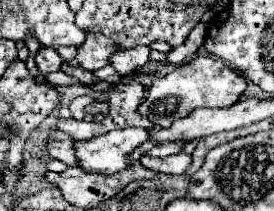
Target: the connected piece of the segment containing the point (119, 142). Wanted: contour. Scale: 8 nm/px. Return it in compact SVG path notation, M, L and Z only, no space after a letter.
M130 127L110 131L88 141L74 141L78 167L82 167L86 173L118 173L130 165L128 155L146 139L146 129Z

